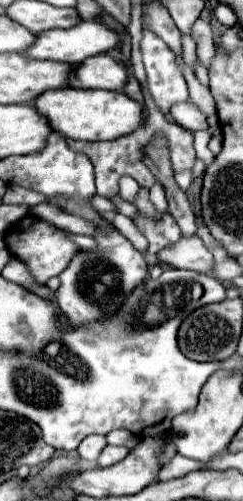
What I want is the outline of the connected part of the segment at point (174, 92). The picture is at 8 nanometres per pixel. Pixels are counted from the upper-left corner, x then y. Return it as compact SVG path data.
M143 29L141 57L147 71L149 91L165 115L175 103L187 101L187 83L181 67L175 63L175 53L149 29Z

